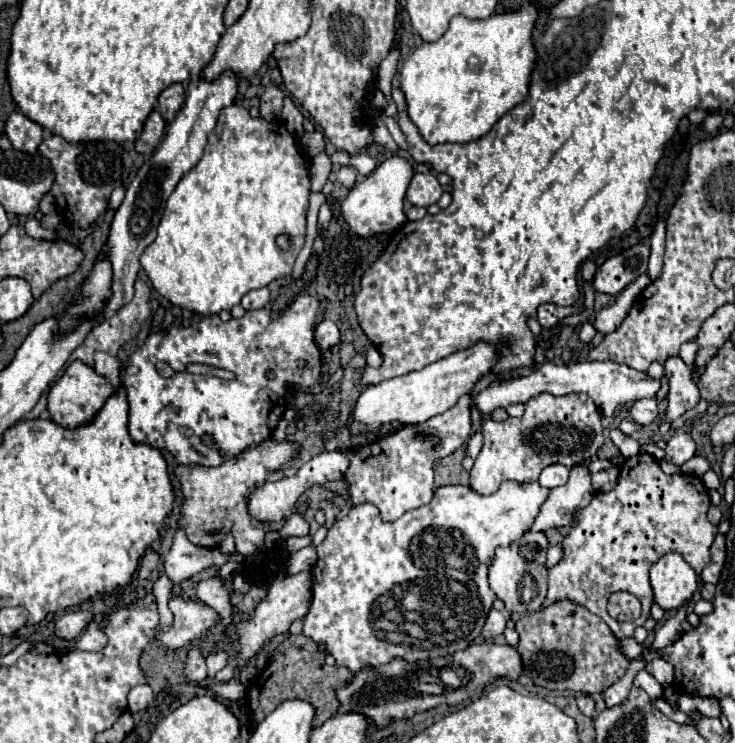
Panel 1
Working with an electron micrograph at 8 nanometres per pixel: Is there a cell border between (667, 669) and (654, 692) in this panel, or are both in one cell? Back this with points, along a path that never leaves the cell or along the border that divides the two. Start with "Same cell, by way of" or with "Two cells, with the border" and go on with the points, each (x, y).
Two cells, with the border (642, 667), (664, 687)

